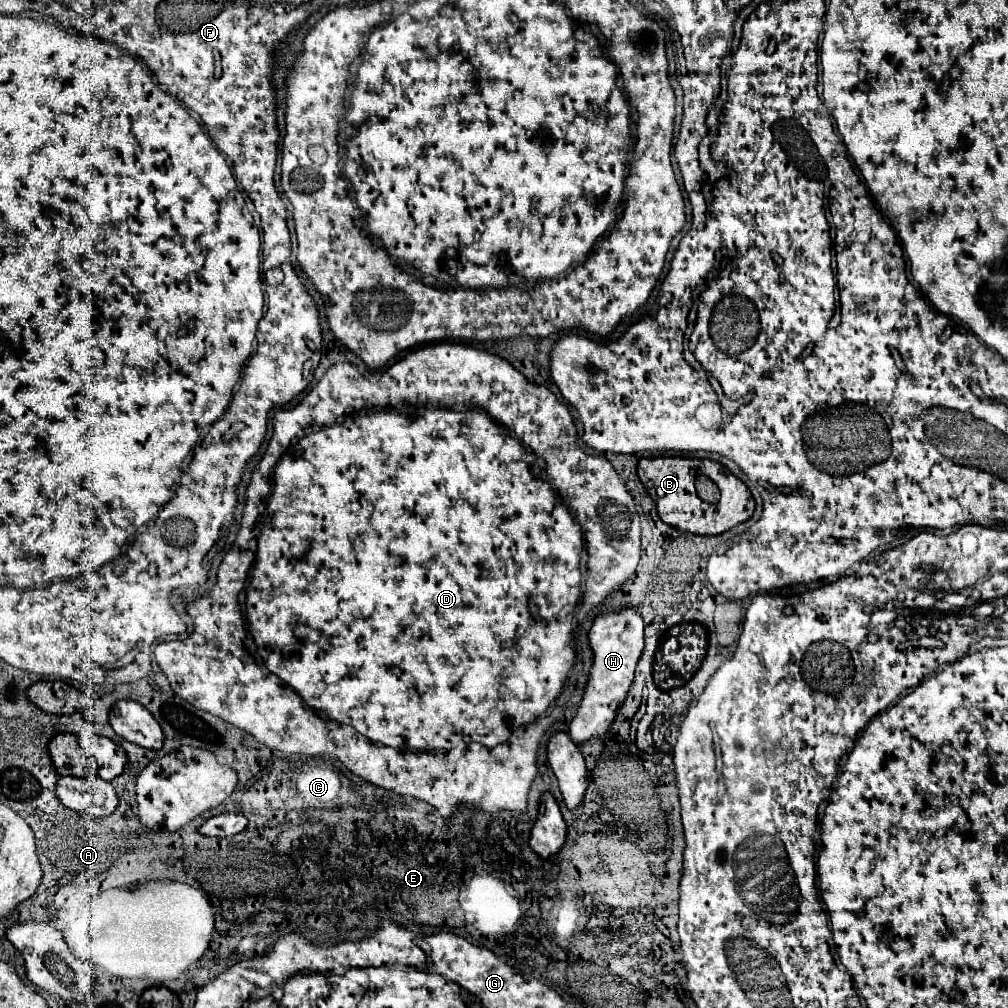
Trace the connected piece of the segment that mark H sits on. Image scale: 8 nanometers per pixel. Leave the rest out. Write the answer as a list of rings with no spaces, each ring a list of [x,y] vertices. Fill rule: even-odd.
[[[625,606],[617,612],[597,614],[589,630],[589,646],[593,652],[593,664],[589,678],[577,708],[575,718],[569,724],[569,736],[575,744],[581,744],[593,736],[603,736],[613,722],[617,708],[623,704],[627,690],[633,682],[637,660],[643,652],[643,620],[633,606]]]

